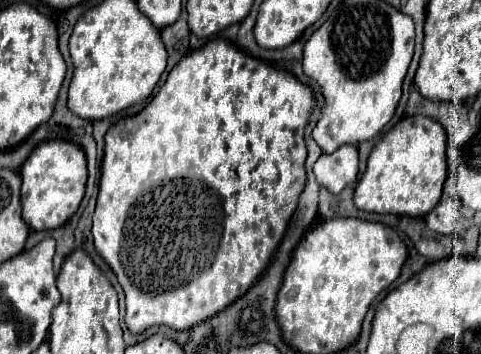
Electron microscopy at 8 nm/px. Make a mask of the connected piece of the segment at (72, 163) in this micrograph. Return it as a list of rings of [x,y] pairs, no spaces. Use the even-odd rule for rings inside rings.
[[[70,141],[40,143],[20,169],[22,175],[22,217],[34,231],[62,227],[78,209],[86,189],[86,155]]]

